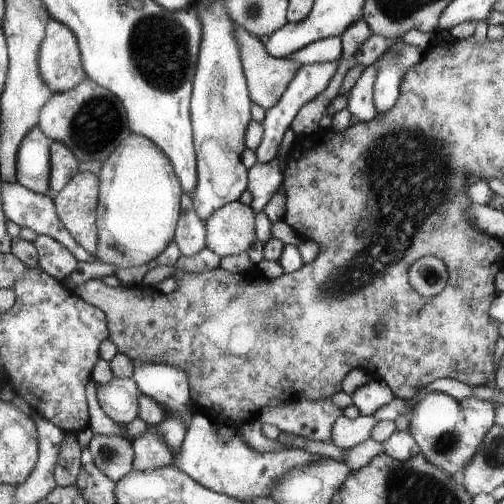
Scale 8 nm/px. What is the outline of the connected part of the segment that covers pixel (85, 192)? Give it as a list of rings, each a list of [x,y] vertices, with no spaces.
[[[89,171],[76,174],[53,198],[59,219],[78,243],[91,254],[98,251],[99,176]]]

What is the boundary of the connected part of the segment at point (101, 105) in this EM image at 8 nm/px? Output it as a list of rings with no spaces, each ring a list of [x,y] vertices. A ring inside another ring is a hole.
[[[88,78],[71,91],[53,94],[40,111],[37,125],[52,141],[68,145],[80,163],[90,160],[103,163],[132,133],[123,102],[113,92]]]

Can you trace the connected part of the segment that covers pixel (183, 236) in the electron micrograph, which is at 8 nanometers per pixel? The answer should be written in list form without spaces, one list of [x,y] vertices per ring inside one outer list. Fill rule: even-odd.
[[[183,193],[181,196],[181,218],[175,230],[174,241],[177,242],[180,252],[185,257],[197,255],[207,246],[206,222],[195,211],[192,196]]]

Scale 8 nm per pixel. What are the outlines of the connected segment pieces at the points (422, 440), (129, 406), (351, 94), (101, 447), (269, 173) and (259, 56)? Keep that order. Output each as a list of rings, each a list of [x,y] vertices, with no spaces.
[[[430,392],[415,404],[407,431],[420,445],[421,453],[436,468],[443,468],[449,475],[460,476],[463,468],[482,447],[487,432],[496,425],[496,405],[472,396],[458,400],[445,393]]]
[[[113,376],[110,382],[99,384],[97,399],[106,416],[118,422],[129,423],[138,417],[140,389],[132,376]]]
[[[376,61],[367,65],[356,84],[353,84],[353,87],[347,92],[347,109],[357,121],[369,121],[377,115],[372,99],[372,84],[376,80],[378,71],[379,66]]]
[[[93,435],[89,442],[89,449],[93,454],[95,465],[117,483],[134,467],[135,452],[132,443],[120,435]]]
[[[276,155],[267,163],[257,162],[252,168],[249,168],[247,189],[253,196],[250,207],[252,207],[254,214],[263,211],[265,204],[276,194],[279,186],[283,184],[283,172],[278,157]]]
[[[240,25],[234,27],[234,34],[238,46],[241,48],[243,68],[247,75],[247,84],[250,85],[252,100],[267,111],[276,106],[286,88],[295,77],[297,70],[302,66],[292,59],[277,59],[268,54],[264,41],[251,35]]]

